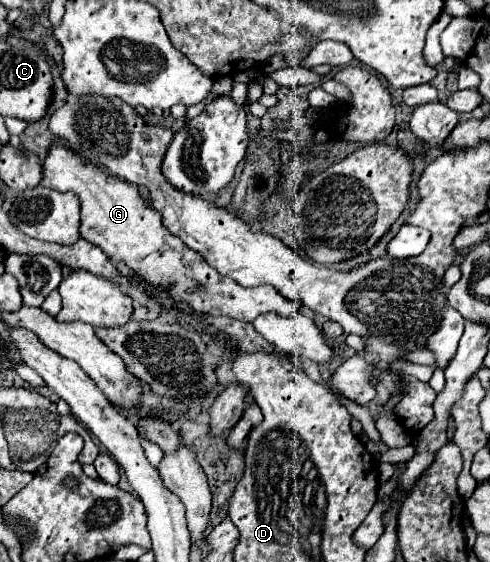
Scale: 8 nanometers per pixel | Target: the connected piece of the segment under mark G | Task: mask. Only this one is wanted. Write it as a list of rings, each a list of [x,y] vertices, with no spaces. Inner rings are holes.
[[[61,146],[49,148],[43,162],[43,184],[53,190],[73,192],[81,200],[81,236],[95,246],[99,246],[113,264],[123,262],[139,278],[151,286],[167,288],[171,298],[187,302],[199,314],[209,316],[229,316],[245,322],[253,322],[257,316],[275,312],[279,316],[293,316],[299,310],[295,300],[281,296],[271,284],[257,288],[243,288],[235,280],[221,276],[215,268],[205,264],[197,252],[185,248],[177,236],[165,232],[161,218],[145,200],[141,200],[139,190],[133,184],[125,184],[115,176],[109,176],[103,168],[85,166],[73,152]]]

